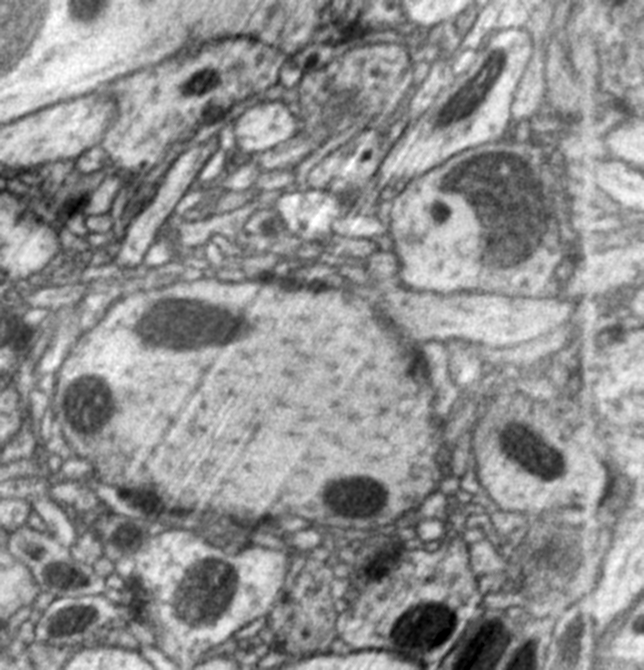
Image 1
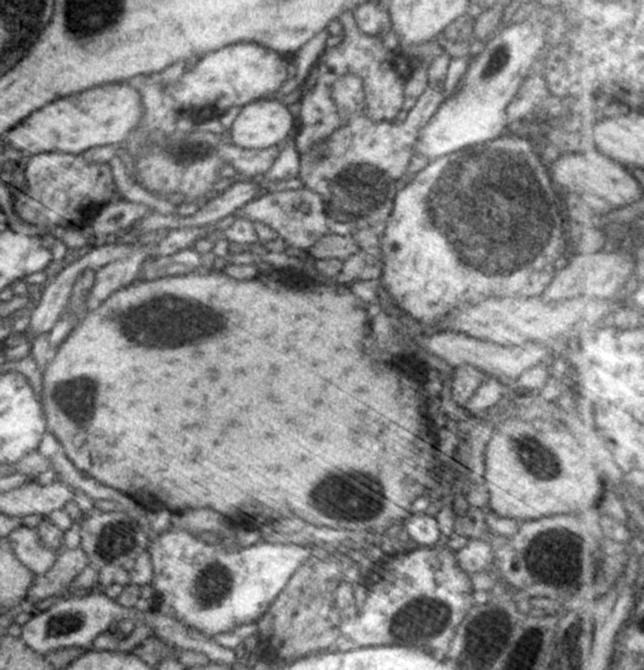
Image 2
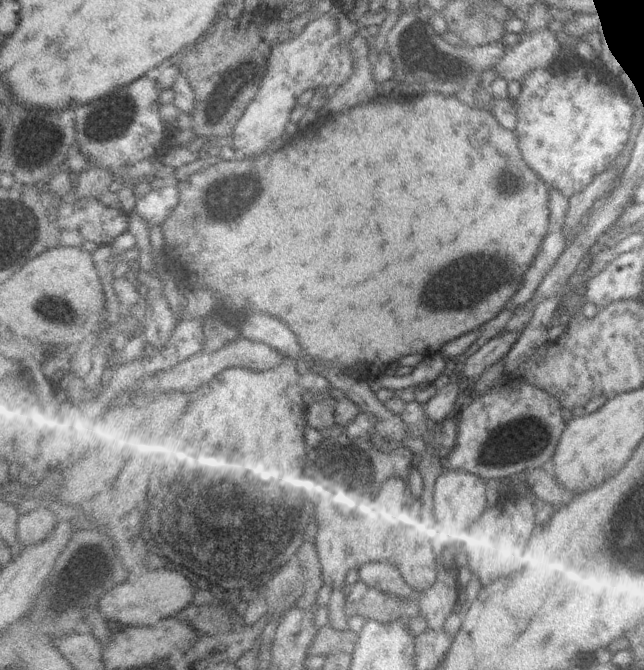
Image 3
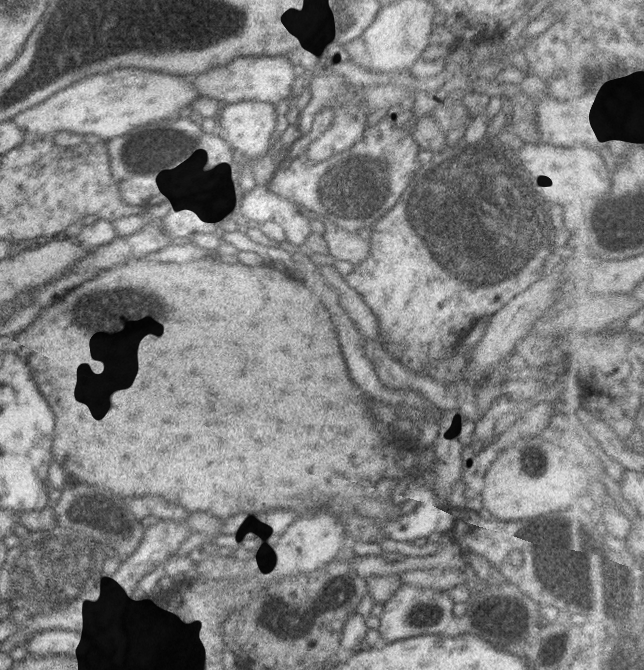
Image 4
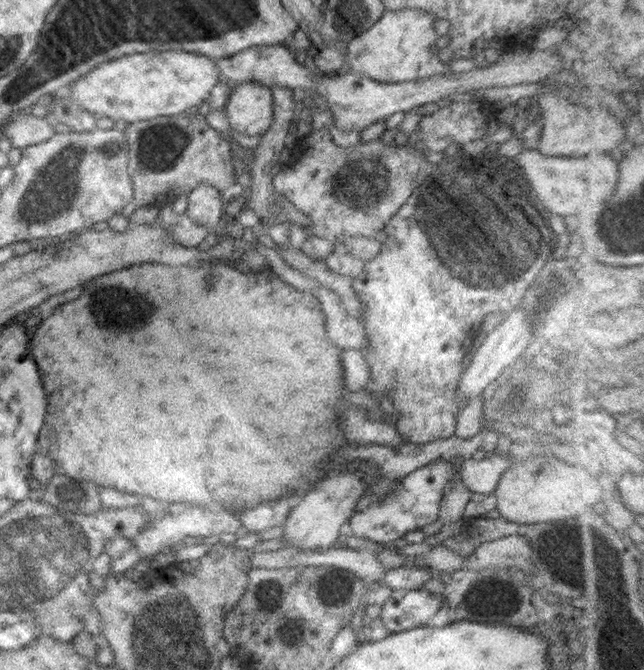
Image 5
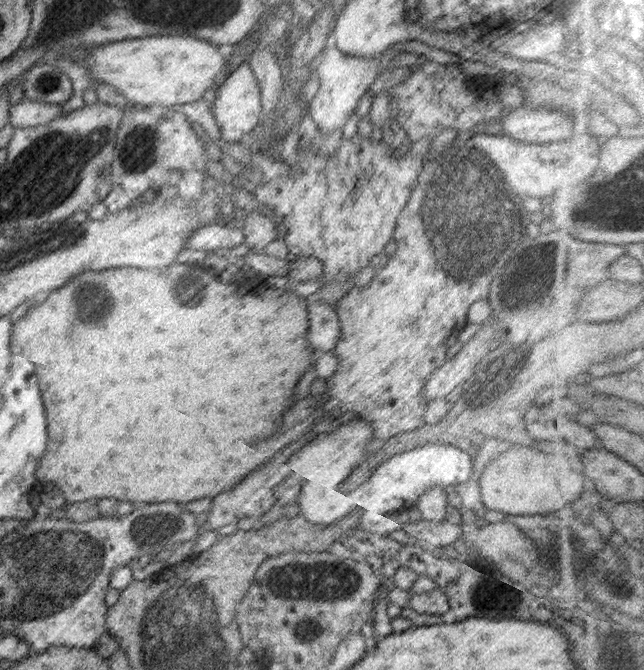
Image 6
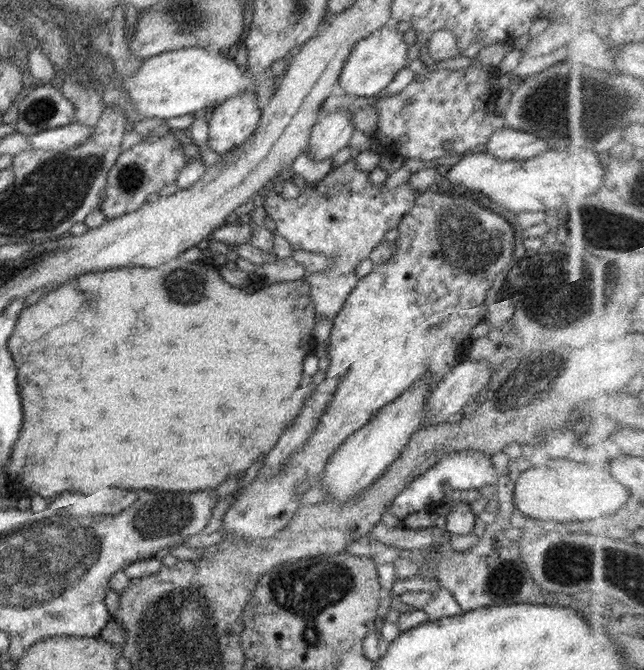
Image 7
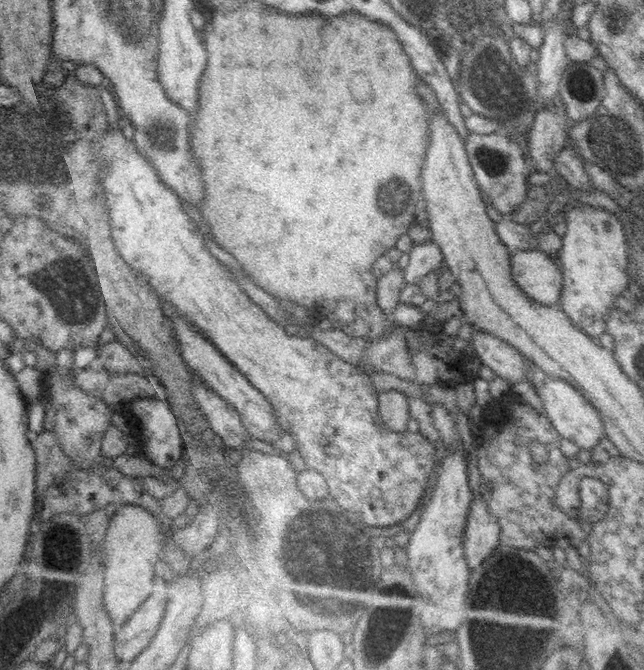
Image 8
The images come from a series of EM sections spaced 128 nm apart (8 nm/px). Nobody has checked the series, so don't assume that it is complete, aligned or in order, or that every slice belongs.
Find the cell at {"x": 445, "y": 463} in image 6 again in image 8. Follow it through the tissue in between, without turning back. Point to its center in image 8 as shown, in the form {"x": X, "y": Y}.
{"x": 156, "y": 424}

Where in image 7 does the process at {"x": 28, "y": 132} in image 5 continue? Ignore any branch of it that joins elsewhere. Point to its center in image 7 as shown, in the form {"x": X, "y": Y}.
{"x": 65, "y": 138}

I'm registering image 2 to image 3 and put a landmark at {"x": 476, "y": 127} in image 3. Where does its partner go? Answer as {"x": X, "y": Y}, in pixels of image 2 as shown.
{"x": 82, "y": 452}

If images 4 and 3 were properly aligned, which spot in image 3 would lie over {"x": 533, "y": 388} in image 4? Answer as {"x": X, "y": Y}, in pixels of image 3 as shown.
{"x": 83, "y": 372}

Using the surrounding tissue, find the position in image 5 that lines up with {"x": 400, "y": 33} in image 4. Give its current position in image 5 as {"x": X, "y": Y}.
{"x": 409, "y": 37}

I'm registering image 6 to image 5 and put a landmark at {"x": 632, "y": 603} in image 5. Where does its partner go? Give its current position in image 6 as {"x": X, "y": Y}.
{"x": 609, "y": 600}

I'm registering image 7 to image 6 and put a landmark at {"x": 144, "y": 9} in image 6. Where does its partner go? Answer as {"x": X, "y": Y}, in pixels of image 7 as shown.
{"x": 142, "y": 33}

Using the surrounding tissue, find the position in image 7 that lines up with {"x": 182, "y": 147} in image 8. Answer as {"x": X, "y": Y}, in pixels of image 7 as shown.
{"x": 180, "y": 488}

